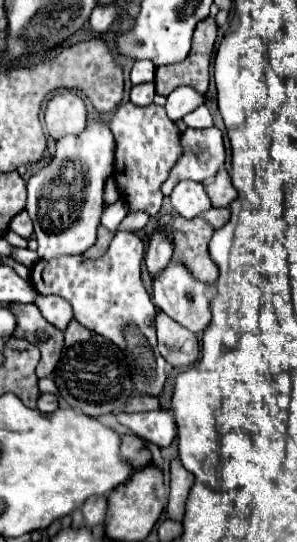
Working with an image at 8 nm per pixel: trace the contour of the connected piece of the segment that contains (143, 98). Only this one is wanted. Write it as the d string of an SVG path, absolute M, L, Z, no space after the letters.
M148 82L148 84L138 84L138 86L132 86L130 90L130 100L138 106L148 106L154 98L154 82Z

